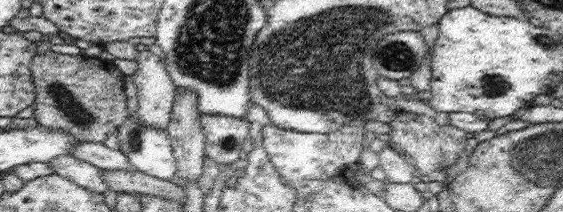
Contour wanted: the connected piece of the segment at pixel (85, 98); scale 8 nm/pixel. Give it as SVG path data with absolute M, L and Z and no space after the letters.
M54 51L35 55L32 61L32 83L36 91L33 117L40 126L74 134L82 142L102 142L112 130L124 123L127 115L127 96L124 89L124 74L113 62L83 55L61 55Z

